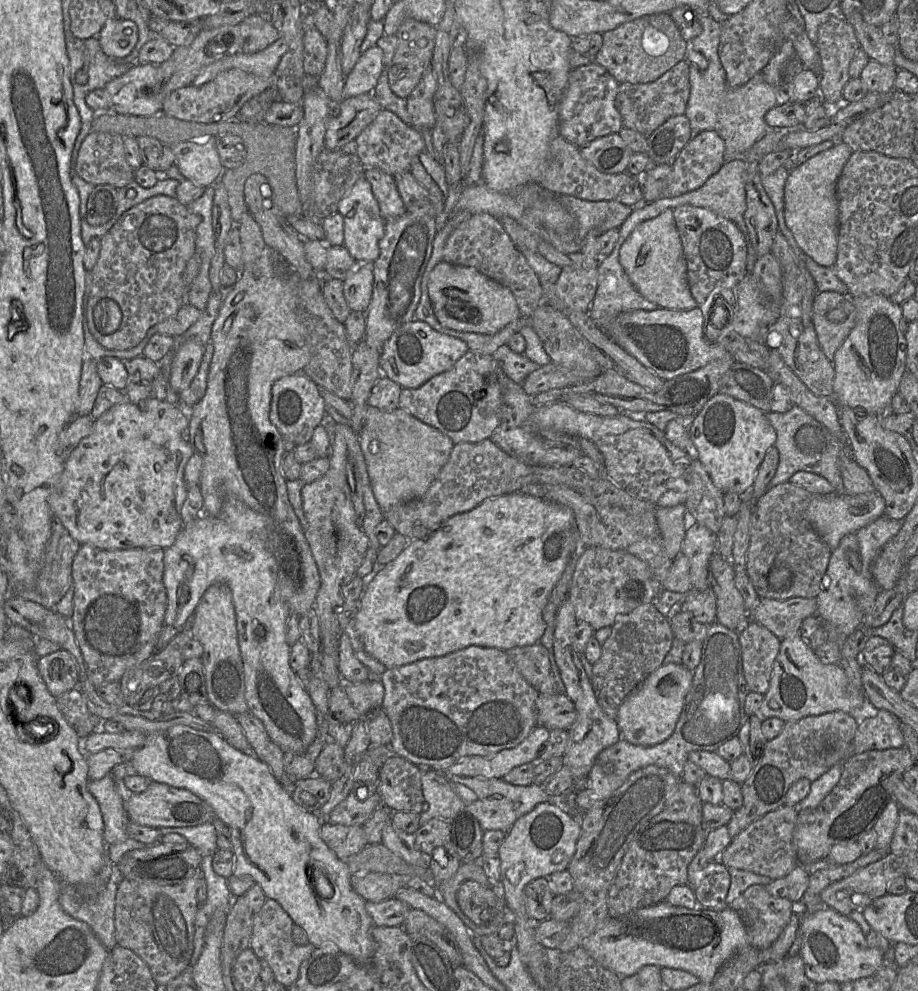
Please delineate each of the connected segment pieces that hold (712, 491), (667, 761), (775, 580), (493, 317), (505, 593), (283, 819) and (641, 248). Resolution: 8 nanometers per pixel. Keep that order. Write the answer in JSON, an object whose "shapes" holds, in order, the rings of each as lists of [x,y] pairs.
{"shapes":[[[[693,457],[689,468],[689,492],[684,504],[697,523],[715,534],[726,516],[723,496],[702,463]]],[[[717,621],[708,625],[707,634],[702,642],[701,659],[693,671],[693,680],[679,719],[672,735],[654,746],[637,746],[621,738],[617,743],[601,751],[594,760],[591,771],[586,777],[588,787],[577,793],[576,804],[580,812],[588,811],[592,806],[605,798],[611,796],[628,778],[628,776],[643,767],[656,765],[681,777],[684,765],[688,760],[688,754],[692,751],[716,751],[722,744],[734,737],[738,737],[742,726],[747,719],[745,712],[745,699],[750,689],[743,672],[742,652],[738,631],[730,630]]],[[[784,482],[767,490],[754,503],[750,517],[750,542],[746,570],[761,598],[776,600],[795,597],[815,598],[824,587],[826,570],[832,551],[807,519],[807,508],[813,495],[800,486]]],[[[440,261],[430,274],[428,293],[439,322],[457,331],[495,334],[521,316],[509,288],[471,267]]],[[[511,493],[483,501],[474,509],[456,514],[425,539],[409,541],[400,555],[384,566],[365,587],[360,609],[349,631],[362,643],[364,650],[386,668],[407,665],[422,659],[440,657],[469,646],[494,647],[507,651],[540,641],[546,624],[542,618],[551,591],[561,578],[572,552],[576,549],[575,518],[566,506],[522,493]]],[[[186,725],[172,726],[166,730],[159,731],[154,734],[145,735],[134,730],[124,730],[121,733],[108,733],[101,730],[101,727],[84,739],[85,749],[89,754],[99,752],[106,748],[133,748],[134,754],[131,762],[136,770],[136,773],[145,776],[152,781],[165,783],[176,788],[184,788],[194,793],[213,809],[216,818],[222,820],[230,829],[230,842],[234,855],[233,874],[234,876],[250,876],[256,884],[259,884],[267,899],[276,900],[290,916],[294,924],[300,926],[307,934],[308,941],[315,948],[323,945],[335,945],[341,952],[352,957],[358,963],[371,961],[373,958],[376,945],[371,934],[371,929],[374,926],[372,918],[365,909],[366,901],[359,896],[351,886],[351,873],[349,872],[346,860],[340,860],[324,843],[320,837],[320,827],[324,822],[318,813],[310,813],[300,808],[291,798],[290,792],[282,787],[282,785],[273,776],[269,766],[260,761],[255,755],[244,753],[231,745],[229,745],[222,737],[207,733]]],[[[672,209],[646,220],[631,232],[620,248],[619,263],[634,288],[658,307],[684,310],[698,306],[689,289],[687,262]]]]}

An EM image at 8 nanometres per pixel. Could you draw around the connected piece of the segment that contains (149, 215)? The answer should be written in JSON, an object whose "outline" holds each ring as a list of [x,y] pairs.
{"outline":[[[157,195],[127,210],[110,231],[100,238],[98,260],[91,270],[91,290],[87,317],[91,334],[97,342],[110,350],[127,350],[138,345],[147,331],[173,316],[187,304],[188,288],[183,273],[188,261],[196,253],[197,215],[175,197]]]}

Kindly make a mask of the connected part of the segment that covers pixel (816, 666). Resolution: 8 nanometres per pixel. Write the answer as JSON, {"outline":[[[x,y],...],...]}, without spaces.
{"outline":[[[800,634],[784,638],[781,640],[779,653],[773,664],[770,685],[764,694],[758,715],[763,719],[777,717],[787,723],[807,716],[841,710],[852,715],[859,724],[881,710],[870,702],[865,702],[861,707],[853,707],[847,685],[846,673],[839,663],[822,663],[808,641]]]}

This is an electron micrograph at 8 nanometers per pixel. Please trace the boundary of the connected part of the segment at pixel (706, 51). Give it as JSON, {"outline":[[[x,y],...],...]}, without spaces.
{"outline":[[[703,14],[702,16],[699,16],[699,22],[702,26],[702,31],[701,33],[695,37],[694,39],[691,40],[690,47],[691,49],[694,49],[701,54],[705,56],[707,59],[708,65],[705,70],[700,70],[695,64],[689,63],[689,83],[690,83],[690,94],[689,94],[689,99],[686,105],[686,110],[684,115],[687,117],[690,123],[690,129],[691,129],[691,138],[697,136],[703,131],[715,131],[724,141],[725,143],[725,152],[724,152],[724,163],[732,161],[734,159],[737,159],[741,157],[743,154],[745,154],[758,140],[760,140],[764,135],[771,129],[765,122],[765,115],[766,113],[778,105],[780,102],[789,102],[789,101],[783,101],[784,99],[784,86],[773,86],[768,84],[763,77],[758,73],[754,77],[752,77],[747,83],[745,83],[742,86],[739,87],[728,87],[726,83],[726,75],[724,68],[720,62],[719,54],[718,54],[718,46],[719,46],[719,41],[720,41],[720,33],[721,33],[721,24],[717,21],[715,21],[711,16],[708,14]]]}

